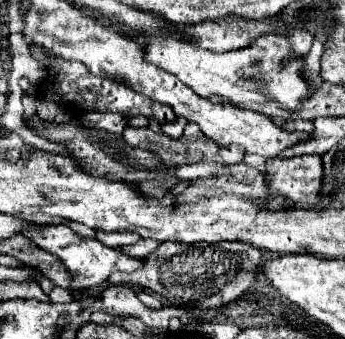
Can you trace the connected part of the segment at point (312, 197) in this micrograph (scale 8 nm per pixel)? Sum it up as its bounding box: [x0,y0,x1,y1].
[254,155,328,211]

